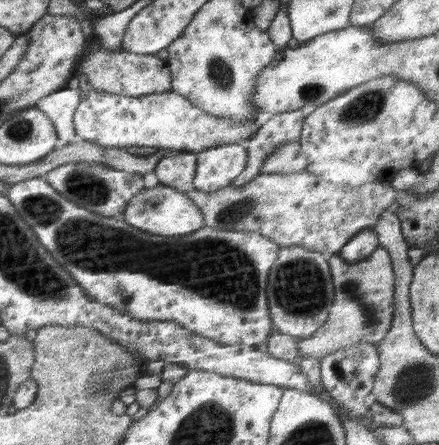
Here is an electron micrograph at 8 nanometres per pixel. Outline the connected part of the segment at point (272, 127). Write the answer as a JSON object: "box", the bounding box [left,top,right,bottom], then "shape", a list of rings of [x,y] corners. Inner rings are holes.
{"box":[232,104,311,187],"shape":[[[307,104],[303,108],[275,114],[263,123],[257,129],[257,133],[246,142],[249,154],[248,165],[245,165],[244,171],[233,180],[232,185],[241,187],[249,183],[251,179],[259,175],[263,160],[271,154],[273,149],[281,144],[299,140],[303,121],[309,113],[311,113],[311,108],[310,104]]]}

